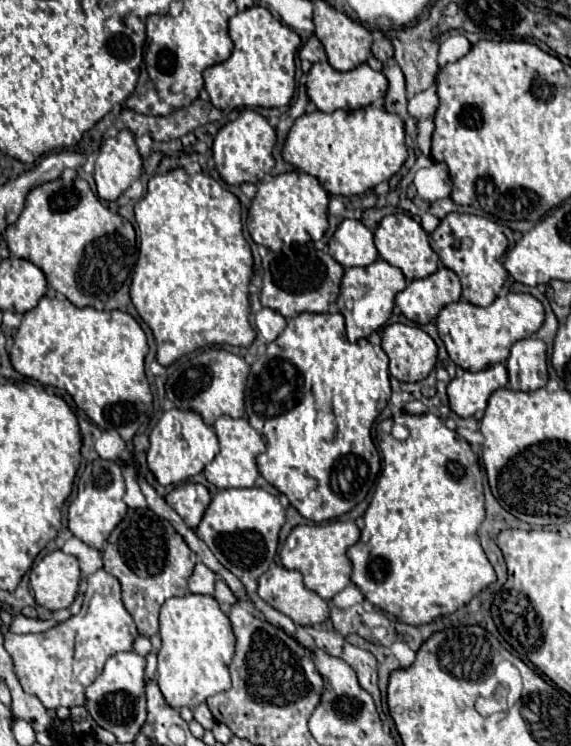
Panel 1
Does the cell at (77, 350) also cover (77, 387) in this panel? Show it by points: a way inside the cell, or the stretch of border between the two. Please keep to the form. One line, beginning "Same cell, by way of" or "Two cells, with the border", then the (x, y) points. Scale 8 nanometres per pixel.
Same cell, by way of (88, 363)

